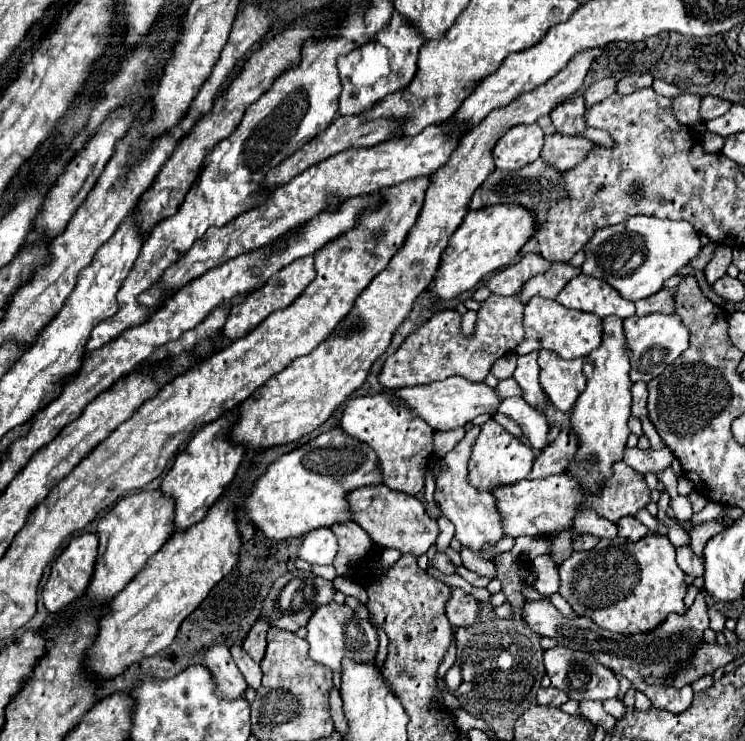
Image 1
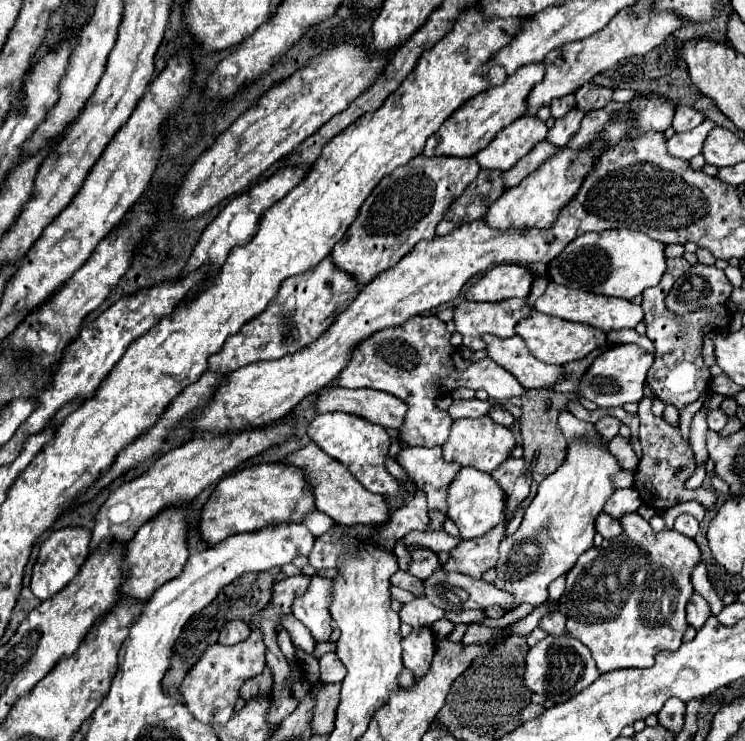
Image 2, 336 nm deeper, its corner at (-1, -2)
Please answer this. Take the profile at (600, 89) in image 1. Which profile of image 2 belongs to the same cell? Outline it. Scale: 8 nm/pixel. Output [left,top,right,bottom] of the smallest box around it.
[546,108,584,148]

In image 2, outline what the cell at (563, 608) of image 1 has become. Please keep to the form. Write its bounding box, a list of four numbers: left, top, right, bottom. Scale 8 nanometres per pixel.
[538,612,566,636]

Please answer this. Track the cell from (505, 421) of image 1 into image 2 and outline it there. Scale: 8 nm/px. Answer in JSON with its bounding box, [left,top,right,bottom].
[490,404,514,426]

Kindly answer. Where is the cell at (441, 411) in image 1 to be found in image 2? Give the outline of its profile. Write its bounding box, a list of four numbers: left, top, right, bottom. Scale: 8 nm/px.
[314,388,408,428]

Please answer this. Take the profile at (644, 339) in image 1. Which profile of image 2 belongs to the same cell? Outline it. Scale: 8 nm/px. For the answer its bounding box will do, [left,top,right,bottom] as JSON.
[578,344,654,408]

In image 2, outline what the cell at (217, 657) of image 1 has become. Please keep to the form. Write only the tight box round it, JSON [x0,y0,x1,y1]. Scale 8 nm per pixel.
[178,626,266,724]

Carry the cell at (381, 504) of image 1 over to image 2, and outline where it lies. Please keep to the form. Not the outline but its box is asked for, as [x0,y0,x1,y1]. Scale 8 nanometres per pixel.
[284,442,390,526]

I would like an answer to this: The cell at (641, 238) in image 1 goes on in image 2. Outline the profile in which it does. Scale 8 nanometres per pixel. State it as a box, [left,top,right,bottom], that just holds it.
[548,230,666,300]

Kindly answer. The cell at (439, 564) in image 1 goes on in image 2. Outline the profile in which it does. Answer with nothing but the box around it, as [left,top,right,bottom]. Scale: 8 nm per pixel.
[408,548,438,580]

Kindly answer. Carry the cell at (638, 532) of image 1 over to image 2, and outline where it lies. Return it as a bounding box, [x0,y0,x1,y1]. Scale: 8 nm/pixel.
[596,512,622,538]

